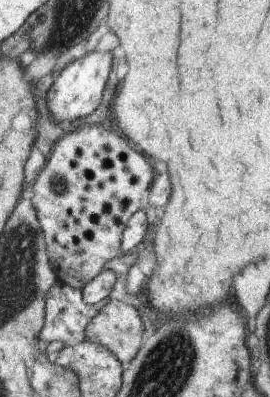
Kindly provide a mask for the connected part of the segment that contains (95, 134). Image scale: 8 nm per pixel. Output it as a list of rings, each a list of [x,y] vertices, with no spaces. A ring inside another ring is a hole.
[[[85,125],[65,134],[45,159],[28,198],[46,243],[46,256],[61,283],[80,290],[105,261],[123,254],[120,237],[127,220],[144,204],[151,183],[149,161],[108,127]]]

